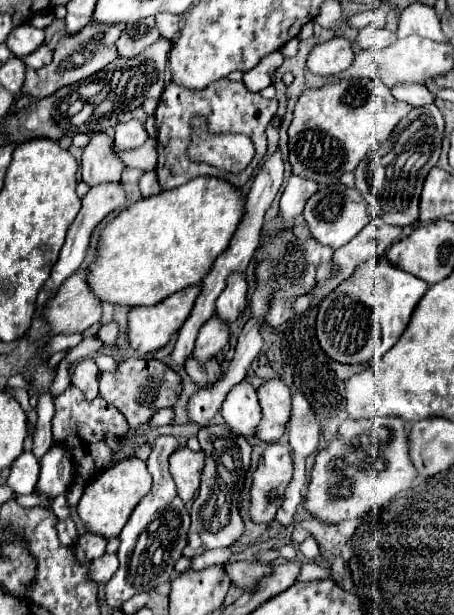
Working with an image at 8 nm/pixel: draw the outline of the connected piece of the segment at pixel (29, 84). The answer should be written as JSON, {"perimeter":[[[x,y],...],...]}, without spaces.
{"perimeter":[[[90,23],[86,29],[82,29],[78,35],[64,37],[54,51],[54,59],[50,65],[34,71],[26,71],[26,81],[22,87],[24,95],[32,97],[48,97],[54,91],[58,91],[64,85],[74,85],[78,81],[88,79],[90,75],[106,69],[112,61],[116,61],[120,55],[116,53],[116,37],[120,37],[120,31],[124,31],[126,25],[96,25]]]}

